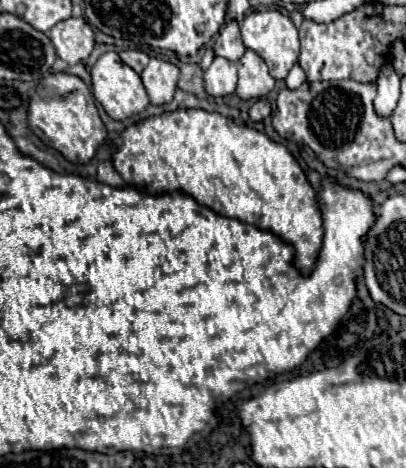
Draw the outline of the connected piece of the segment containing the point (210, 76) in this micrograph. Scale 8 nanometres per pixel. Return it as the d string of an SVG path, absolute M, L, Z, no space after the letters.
M216 57L208 71L204 71L204 87L212 97L226 97L236 91L236 63Z

